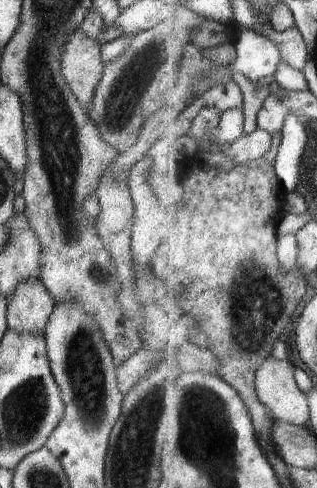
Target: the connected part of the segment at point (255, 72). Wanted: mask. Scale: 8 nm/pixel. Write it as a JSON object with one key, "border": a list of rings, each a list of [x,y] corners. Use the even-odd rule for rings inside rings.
{"border":[[[243,29],[234,43],[238,50],[238,61],[234,67],[253,81],[277,75],[277,67],[282,63],[279,47],[267,37]]]}

